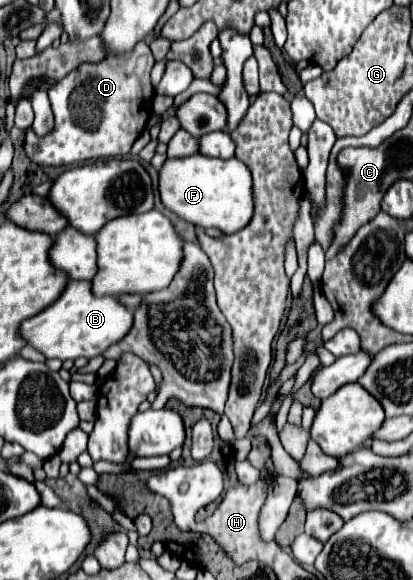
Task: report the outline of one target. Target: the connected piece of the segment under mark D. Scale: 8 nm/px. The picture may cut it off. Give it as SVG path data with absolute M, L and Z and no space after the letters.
M143 42L143 56L111 56L101 62L81 62L49 90L49 102L55 112L55 130L43 138L27 132L27 156L43 166L127 156L133 142L147 128L153 112L155 88L149 76L153 64L155 58L147 42Z

